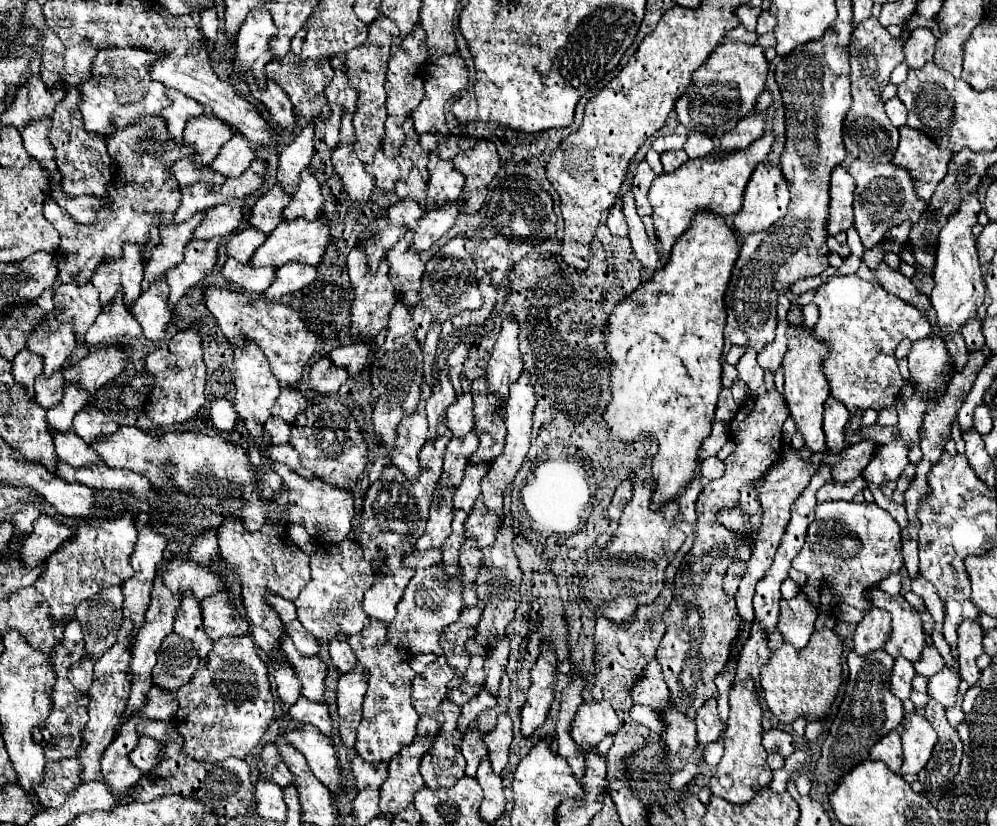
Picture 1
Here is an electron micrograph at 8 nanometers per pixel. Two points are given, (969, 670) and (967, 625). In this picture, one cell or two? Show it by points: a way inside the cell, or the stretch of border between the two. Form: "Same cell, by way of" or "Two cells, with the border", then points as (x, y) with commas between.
Same cell, by way of (962, 662)

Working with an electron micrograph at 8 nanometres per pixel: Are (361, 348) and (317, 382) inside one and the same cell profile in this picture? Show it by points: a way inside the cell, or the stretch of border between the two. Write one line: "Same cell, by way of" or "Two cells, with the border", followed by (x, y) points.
Two cells, with the border (326, 356), (327, 359), (329, 359), (329, 361), (332, 363), (332, 366), (334, 366), (334, 368), (344, 369), (345, 371), (347, 371), (350, 377)

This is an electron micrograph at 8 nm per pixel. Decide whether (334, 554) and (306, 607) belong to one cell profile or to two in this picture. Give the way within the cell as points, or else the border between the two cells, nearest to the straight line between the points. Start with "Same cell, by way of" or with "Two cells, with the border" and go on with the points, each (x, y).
Same cell, by way of (322, 581)

